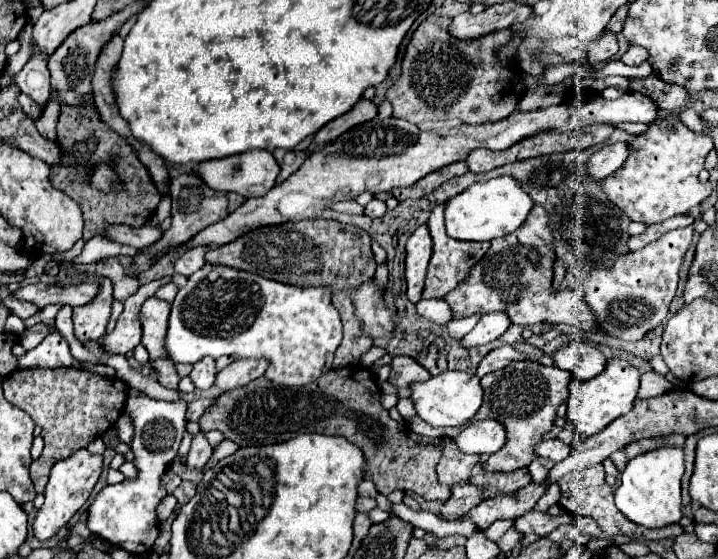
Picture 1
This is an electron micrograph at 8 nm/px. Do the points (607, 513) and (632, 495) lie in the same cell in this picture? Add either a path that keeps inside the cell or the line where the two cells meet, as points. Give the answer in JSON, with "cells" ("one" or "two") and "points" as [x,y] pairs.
{"cells":"two","points":[[614,494],[615,504],[622,512],[622,515],[625,515],[626,519],[632,520],[635,524],[640,524],[642,527],[655,529],[683,522]]}

